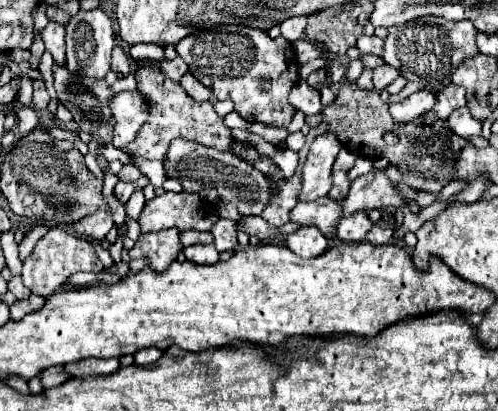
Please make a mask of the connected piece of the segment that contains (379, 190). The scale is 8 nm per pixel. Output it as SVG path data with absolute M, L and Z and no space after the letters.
M369 171L359 175L349 189L347 199L343 199L341 217L349 217L357 211L371 211L385 205L403 205L405 199L397 195L395 183L385 177L383 171Z

